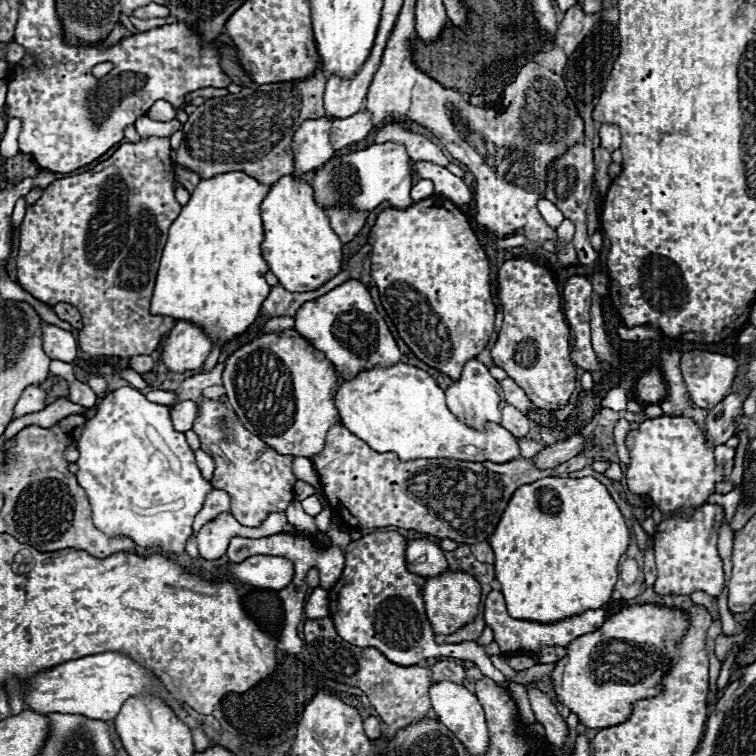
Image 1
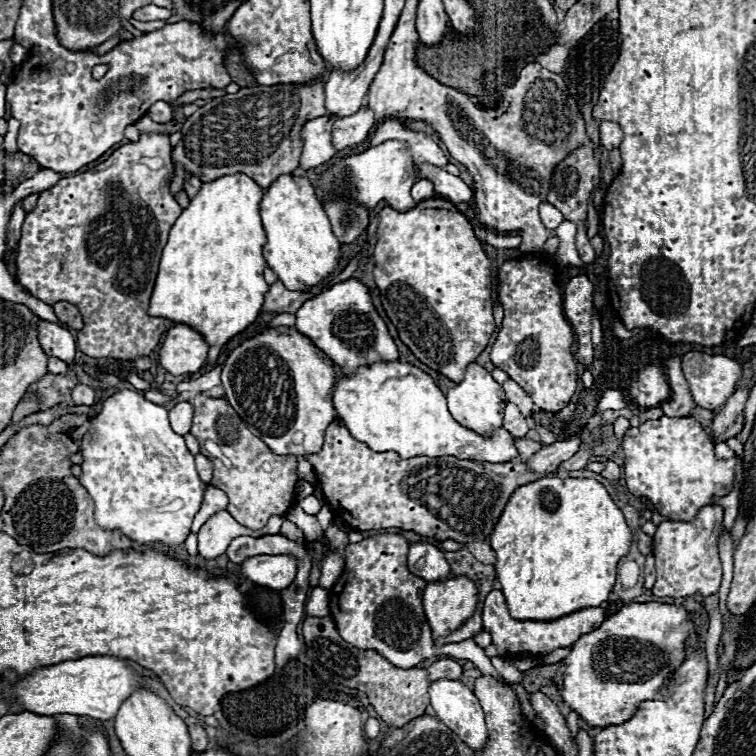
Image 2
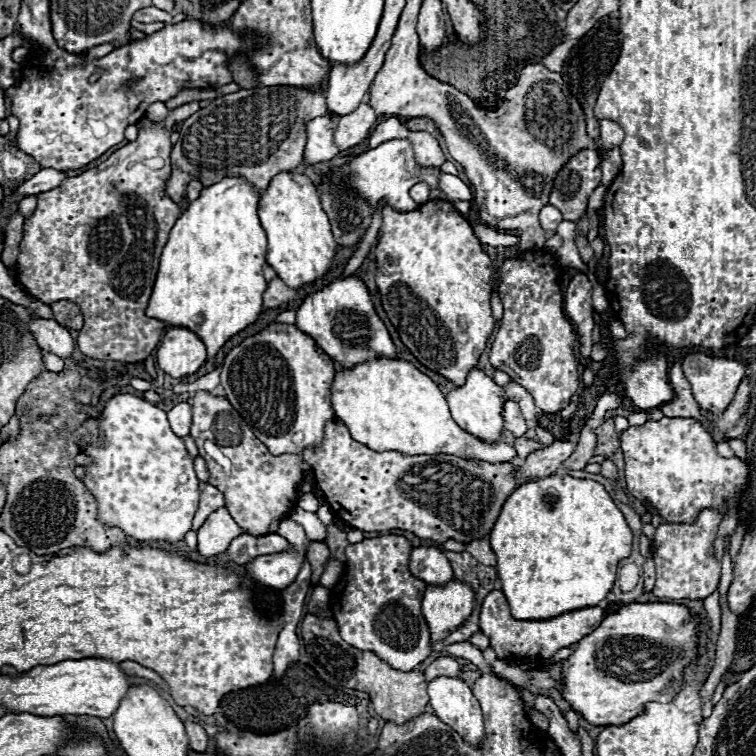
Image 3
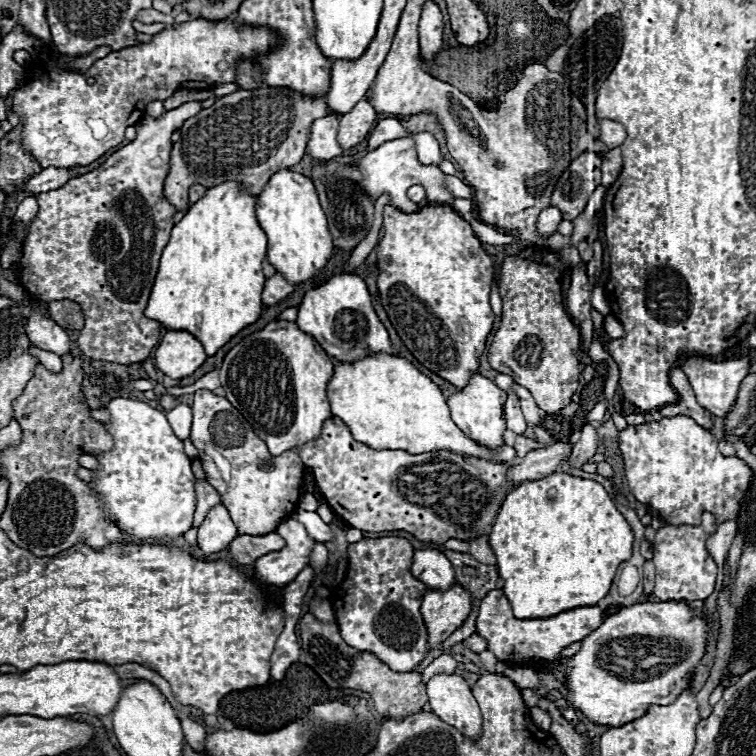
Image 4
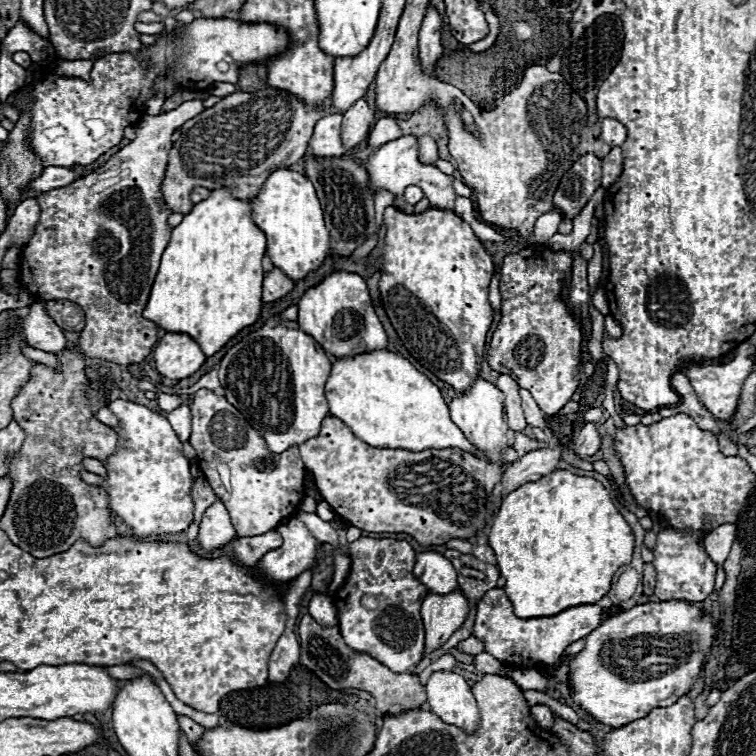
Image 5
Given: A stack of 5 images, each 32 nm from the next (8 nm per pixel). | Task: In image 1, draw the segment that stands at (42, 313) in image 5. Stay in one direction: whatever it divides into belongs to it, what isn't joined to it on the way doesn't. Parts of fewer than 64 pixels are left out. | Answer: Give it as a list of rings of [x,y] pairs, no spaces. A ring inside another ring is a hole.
[[[42,324],[42,348],[50,358],[62,360],[62,362],[72,362],[76,358],[76,338],[68,332],[62,330],[54,324]]]

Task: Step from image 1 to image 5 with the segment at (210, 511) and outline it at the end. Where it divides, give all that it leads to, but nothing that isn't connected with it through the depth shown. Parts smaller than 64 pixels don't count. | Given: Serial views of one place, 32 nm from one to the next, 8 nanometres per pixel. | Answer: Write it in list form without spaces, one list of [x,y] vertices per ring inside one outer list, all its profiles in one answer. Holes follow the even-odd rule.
[[[196,478],[192,484],[192,500],[194,500],[194,520],[200,522],[204,510],[216,500],[214,490],[204,478]]]

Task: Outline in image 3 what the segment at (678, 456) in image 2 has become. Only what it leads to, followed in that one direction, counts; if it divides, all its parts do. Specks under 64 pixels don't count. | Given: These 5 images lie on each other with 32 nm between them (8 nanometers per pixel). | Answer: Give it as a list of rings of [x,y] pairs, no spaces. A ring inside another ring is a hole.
[[[662,418],[648,420],[642,426],[630,426],[620,434],[620,448],[626,462],[626,482],[628,490],[642,502],[648,502],[656,508],[656,512],[674,524],[690,524],[698,520],[698,514],[704,508],[718,510],[722,516],[728,514],[728,500],[738,502],[742,490],[748,484],[748,466],[740,458],[722,458],[716,452],[716,442],[708,434],[708,430],[698,424],[694,418]]]

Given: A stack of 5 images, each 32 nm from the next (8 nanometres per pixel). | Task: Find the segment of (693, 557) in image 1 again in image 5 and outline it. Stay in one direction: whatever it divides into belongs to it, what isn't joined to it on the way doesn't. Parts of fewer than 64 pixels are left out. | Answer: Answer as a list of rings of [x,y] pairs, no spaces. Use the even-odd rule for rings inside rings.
[[[666,528],[658,534],[658,542],[654,548],[654,568],[656,568],[656,598],[664,600],[688,600],[702,602],[714,590],[716,566],[708,558],[702,546],[702,538],[706,532],[686,532],[676,528]]]

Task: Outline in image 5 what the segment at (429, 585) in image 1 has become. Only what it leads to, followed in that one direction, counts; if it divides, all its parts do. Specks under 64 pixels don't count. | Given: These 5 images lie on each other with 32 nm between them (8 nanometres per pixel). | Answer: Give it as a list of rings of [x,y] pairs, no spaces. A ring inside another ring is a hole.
[[[456,590],[446,596],[428,594],[422,602],[422,622],[424,622],[424,654],[438,650],[464,622],[468,614],[466,596]]]

